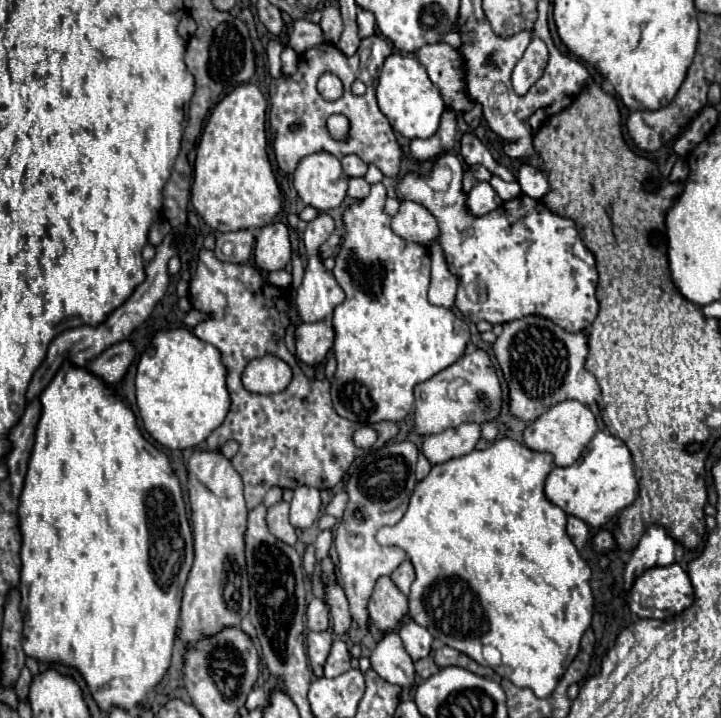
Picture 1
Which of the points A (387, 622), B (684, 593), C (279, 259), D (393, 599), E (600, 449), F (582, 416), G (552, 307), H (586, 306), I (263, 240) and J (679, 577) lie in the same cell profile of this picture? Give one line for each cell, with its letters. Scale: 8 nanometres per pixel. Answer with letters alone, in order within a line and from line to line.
A D
B J
C I
E
F
G H

